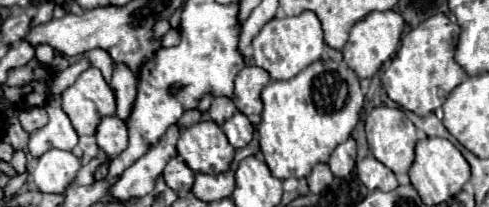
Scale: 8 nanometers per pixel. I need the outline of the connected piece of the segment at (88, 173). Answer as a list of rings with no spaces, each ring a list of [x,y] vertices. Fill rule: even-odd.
[[[100,155],[100,157],[94,157],[88,165],[84,165],[84,167],[78,171],[78,175],[76,175],[76,179],[74,179],[74,185],[90,185],[90,183],[94,181],[94,171],[96,171],[102,163],[106,163],[106,159],[108,159],[108,157]]]

